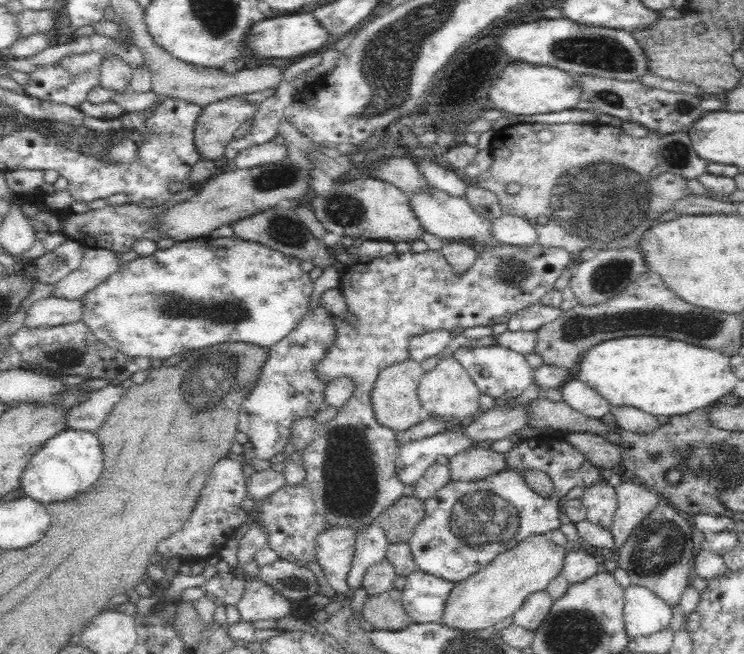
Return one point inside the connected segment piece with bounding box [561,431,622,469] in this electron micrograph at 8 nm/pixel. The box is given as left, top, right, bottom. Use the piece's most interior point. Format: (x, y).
(602, 453)

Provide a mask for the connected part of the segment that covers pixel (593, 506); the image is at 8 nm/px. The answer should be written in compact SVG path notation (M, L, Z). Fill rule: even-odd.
M603 479L585 488L580 499L586 509L586 519L590 523L606 529L612 527L618 501L615 488L608 481Z

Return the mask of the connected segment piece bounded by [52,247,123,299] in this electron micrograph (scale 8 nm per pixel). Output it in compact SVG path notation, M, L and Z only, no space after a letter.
M87 247L79 267L55 282L52 295L64 299L82 299L108 276L118 272L122 265L117 252L108 248Z

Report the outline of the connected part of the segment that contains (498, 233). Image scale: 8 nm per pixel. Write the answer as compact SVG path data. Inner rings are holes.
M504 213L500 218L490 220L490 229L494 239L502 245L534 246L538 240L535 225L513 214Z

